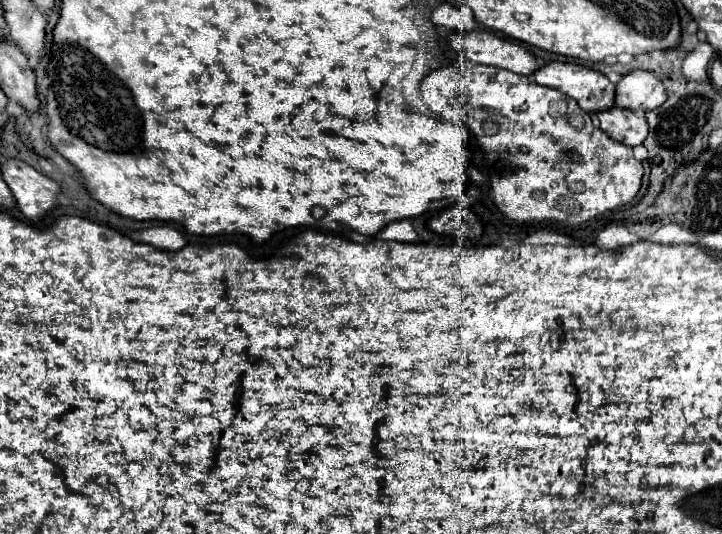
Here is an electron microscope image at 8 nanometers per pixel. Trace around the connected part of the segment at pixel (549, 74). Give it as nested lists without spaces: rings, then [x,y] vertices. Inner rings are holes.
[[[550,61],[534,73],[536,81],[572,97],[586,113],[600,113],[614,107],[616,85],[606,75],[576,63]]]

